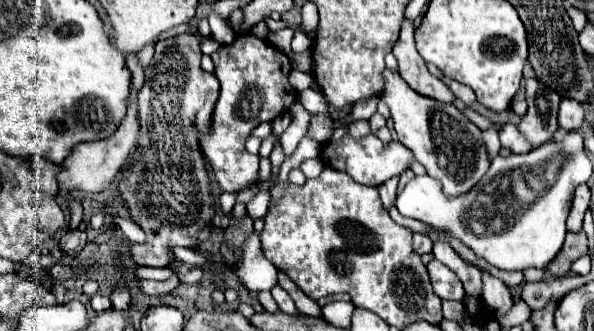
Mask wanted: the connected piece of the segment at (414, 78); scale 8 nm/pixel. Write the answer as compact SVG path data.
M410 22L402 24L400 38L394 46L394 56L400 66L400 76L414 92L434 98L438 102L446 102L446 104L454 102L454 94L446 88L442 80L438 80L428 72L422 56L418 54L414 44L414 26Z

